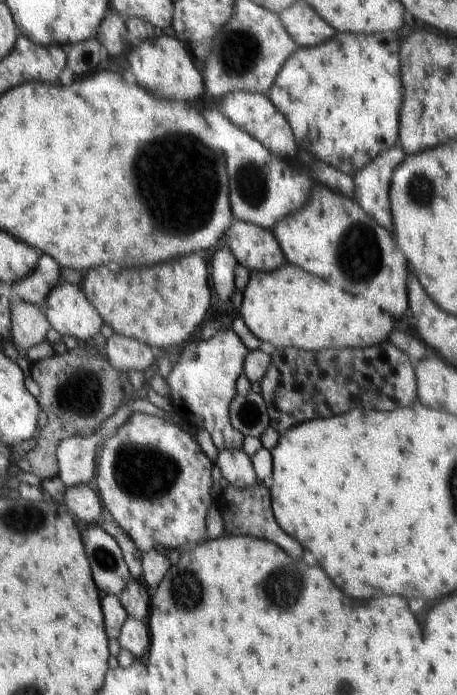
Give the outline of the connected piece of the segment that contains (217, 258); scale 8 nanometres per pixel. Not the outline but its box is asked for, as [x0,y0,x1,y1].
[212,247,237,301]

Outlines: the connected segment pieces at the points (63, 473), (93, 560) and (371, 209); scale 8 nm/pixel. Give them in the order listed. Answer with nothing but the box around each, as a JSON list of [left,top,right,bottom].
[[56,435,100,486],[81,525,133,597],[352,144,406,234]]

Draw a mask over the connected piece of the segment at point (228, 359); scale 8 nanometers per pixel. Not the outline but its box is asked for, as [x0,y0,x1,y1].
[166,329,249,450]

